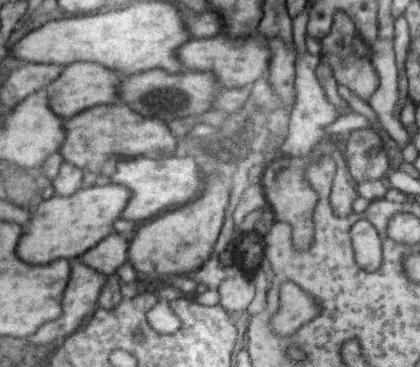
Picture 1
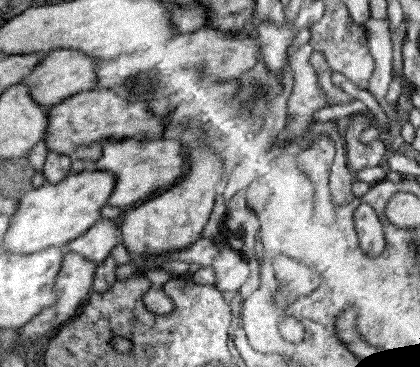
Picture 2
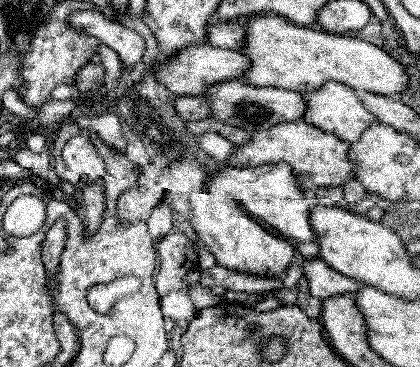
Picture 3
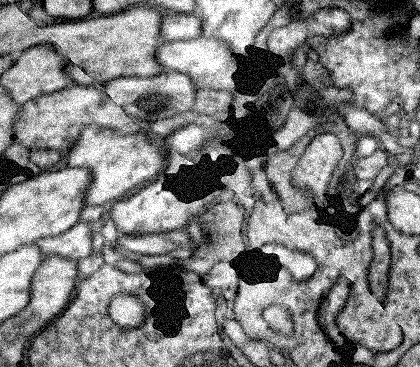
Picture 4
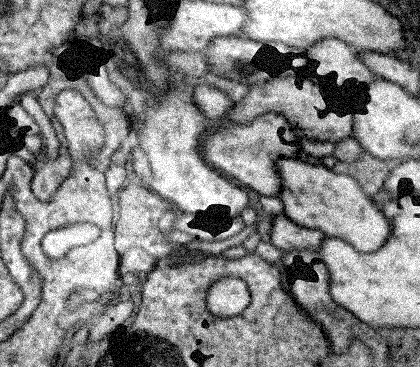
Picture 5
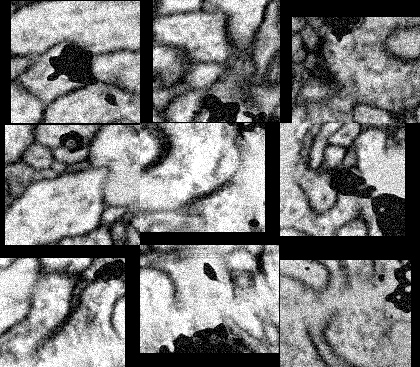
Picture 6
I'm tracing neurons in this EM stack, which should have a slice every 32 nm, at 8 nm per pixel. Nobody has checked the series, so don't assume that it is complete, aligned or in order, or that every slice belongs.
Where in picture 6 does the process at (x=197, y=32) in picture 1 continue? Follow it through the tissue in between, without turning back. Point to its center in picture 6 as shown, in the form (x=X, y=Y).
(x=172, y=0)

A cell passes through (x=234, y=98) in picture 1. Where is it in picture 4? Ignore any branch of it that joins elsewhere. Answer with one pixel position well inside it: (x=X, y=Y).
(x=207, y=102)

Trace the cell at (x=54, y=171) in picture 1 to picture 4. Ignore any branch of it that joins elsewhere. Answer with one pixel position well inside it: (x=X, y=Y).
(x=18, y=155)

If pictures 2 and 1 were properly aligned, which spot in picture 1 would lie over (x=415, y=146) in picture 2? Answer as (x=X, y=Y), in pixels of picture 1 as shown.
(x=416, y=164)

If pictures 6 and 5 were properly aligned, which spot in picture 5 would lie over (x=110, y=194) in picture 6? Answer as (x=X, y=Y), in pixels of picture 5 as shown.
(x=278, y=185)

